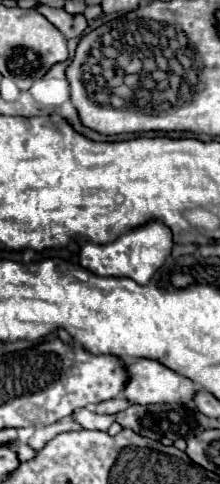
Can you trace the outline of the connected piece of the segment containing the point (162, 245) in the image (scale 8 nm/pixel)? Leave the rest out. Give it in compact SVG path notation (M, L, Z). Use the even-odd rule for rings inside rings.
M152 220L138 226L110 244L84 244L80 250L80 264L96 276L120 276L134 278L138 284L148 284L152 274L164 264L172 252L172 232L164 222Z

